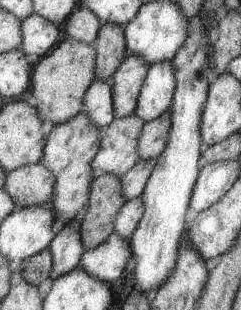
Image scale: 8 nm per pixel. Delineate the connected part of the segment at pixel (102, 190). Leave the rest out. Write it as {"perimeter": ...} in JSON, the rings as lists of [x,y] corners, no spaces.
{"perimeter":[[[104,173],[94,180],[88,213],[82,222],[82,241],[87,250],[102,245],[115,232],[116,218],[126,202],[122,177]]]}

